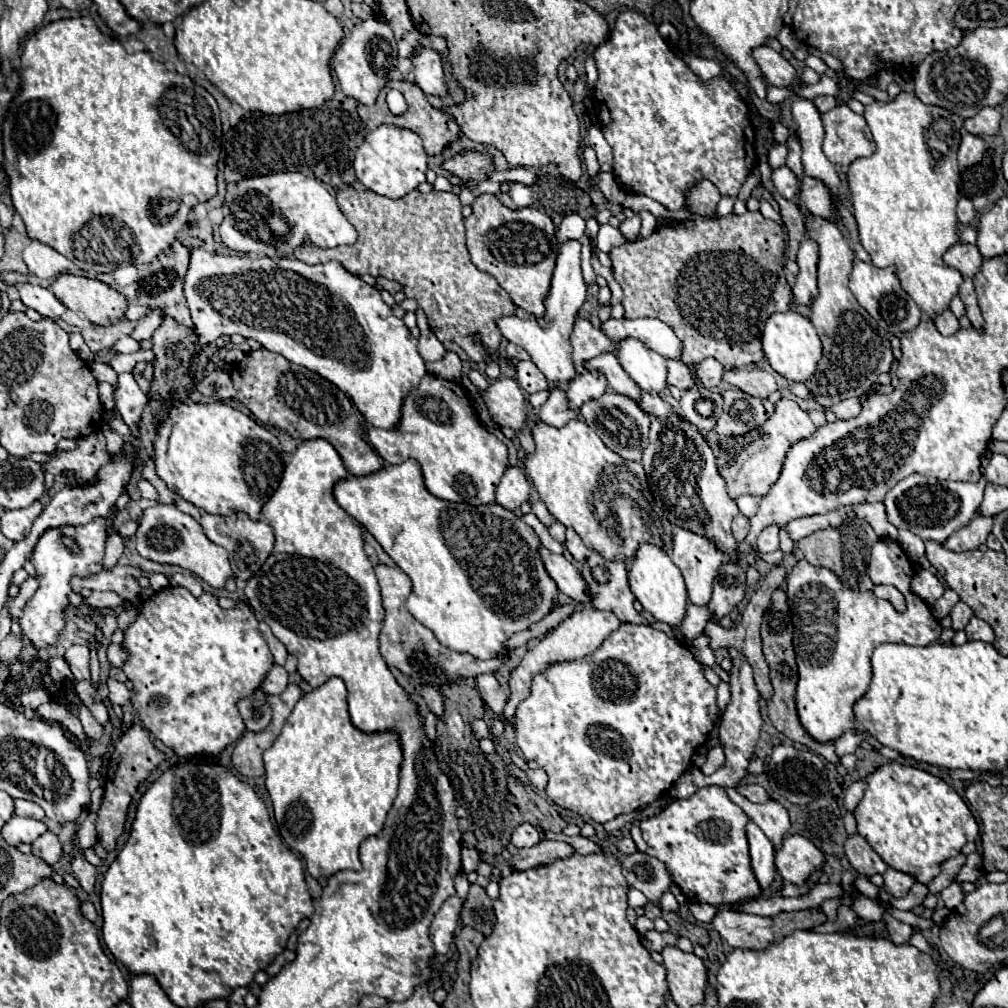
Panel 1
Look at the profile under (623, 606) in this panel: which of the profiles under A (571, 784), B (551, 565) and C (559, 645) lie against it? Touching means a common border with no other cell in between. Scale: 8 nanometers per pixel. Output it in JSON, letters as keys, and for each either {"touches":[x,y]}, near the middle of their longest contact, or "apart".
{"A":{"touches":[633,623]},"B":{"touches":[587,592]},"C":{"touches":[606,610]}}

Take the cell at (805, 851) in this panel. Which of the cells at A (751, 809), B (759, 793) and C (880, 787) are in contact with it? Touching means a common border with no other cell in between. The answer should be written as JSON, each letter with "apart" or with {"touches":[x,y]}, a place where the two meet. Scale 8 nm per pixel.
{"A":{"touches":[781,841]},"B":"apart","C":"apart"}

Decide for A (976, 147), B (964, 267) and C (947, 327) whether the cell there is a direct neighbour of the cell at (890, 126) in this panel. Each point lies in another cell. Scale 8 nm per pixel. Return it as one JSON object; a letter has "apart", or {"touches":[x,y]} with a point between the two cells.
{"A":{"touches":[957,151]},"B":{"touches":[947,264]},"C":{"touches":[939,312]}}

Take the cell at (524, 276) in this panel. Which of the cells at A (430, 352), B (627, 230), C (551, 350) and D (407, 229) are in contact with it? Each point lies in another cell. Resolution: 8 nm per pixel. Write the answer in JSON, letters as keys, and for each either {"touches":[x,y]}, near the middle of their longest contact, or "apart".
{"A":"apart","B":"apart","C":{"touches":[548,287]},"D":{"touches":[486,271]}}

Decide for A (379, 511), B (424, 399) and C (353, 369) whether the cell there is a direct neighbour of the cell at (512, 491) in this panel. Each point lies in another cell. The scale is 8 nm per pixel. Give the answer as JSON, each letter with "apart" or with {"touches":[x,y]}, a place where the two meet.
{"A":{"touches":[505,508]},"B":{"touches":[498,483]},"C":"apart"}

